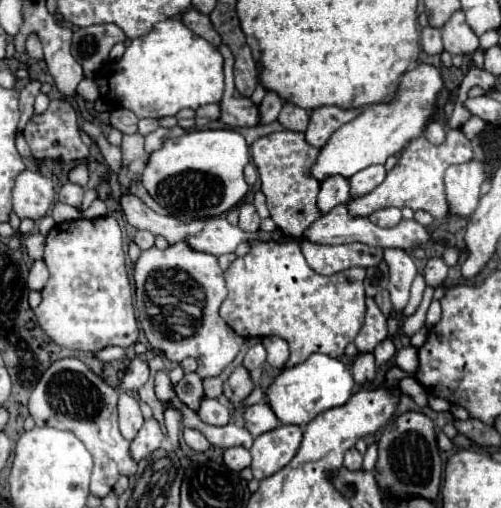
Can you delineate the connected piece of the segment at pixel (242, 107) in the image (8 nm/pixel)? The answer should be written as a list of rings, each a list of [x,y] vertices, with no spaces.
[[[227,44],[219,46],[219,52],[225,58],[225,94],[221,100],[221,122],[239,128],[239,126],[257,126],[261,122],[261,112],[251,98],[235,98],[235,84],[233,84],[233,56]]]

